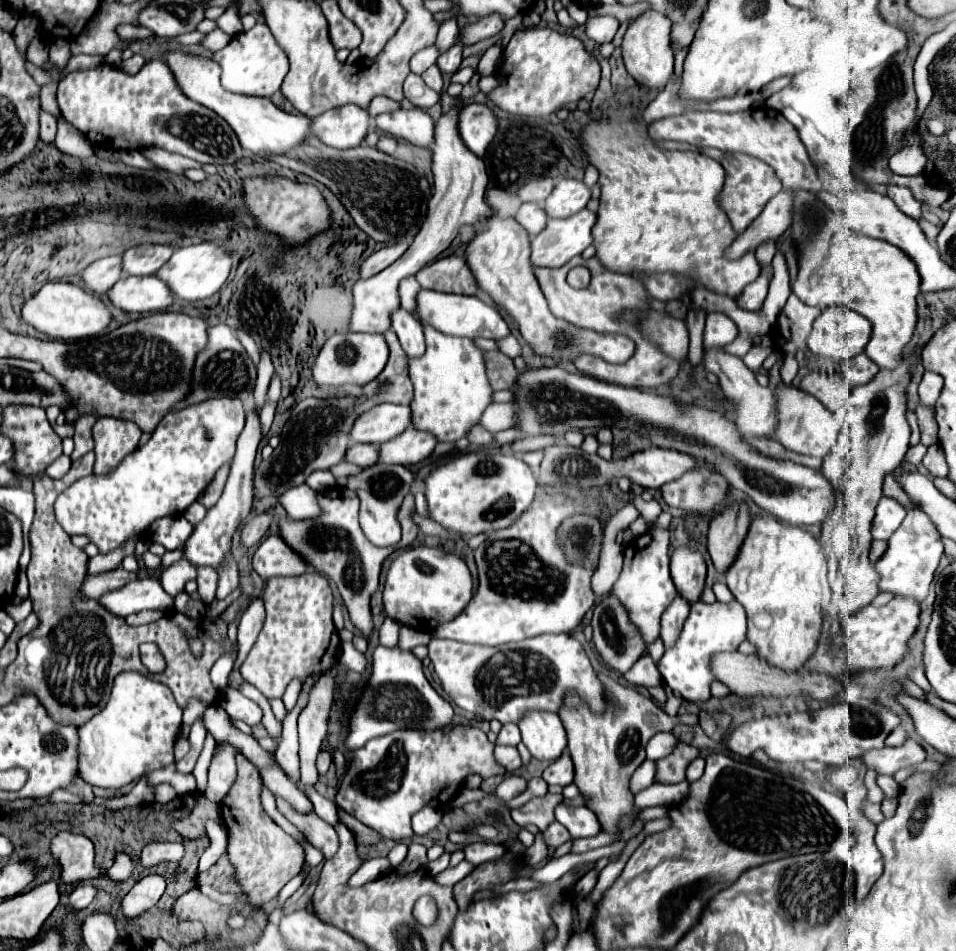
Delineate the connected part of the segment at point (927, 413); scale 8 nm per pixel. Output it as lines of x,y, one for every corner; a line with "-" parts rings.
922,405
916,411
918,423
920,423
920,433
922,433
922,443
926,447
938,443
938,429
936,429
936,419
934,419
934,409
924,409

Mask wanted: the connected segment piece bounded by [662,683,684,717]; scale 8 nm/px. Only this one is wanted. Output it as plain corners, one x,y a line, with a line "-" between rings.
663,683
662,686
667,694
667,701
664,703
664,707
662,707
662,709
664,709
670,717
676,717
676,713
678,713
678,709
680,709
680,705
684,699
681,696
676,697
673,691
665,683

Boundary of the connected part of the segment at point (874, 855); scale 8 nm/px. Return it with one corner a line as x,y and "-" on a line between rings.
866,815
858,821
858,833
856,833
856,845
852,849
854,859
854,873
856,873
856,901
860,903
870,887
876,883
876,879
882,875
884,861
880,857
880,851
874,843
876,835
876,823
872,823

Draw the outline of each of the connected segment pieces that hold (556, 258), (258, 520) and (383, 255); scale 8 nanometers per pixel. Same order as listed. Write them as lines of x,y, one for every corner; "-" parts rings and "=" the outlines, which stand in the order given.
582,209
568,219
550,219
546,229
534,237
530,261
536,267
562,267
592,245
592,227
598,215
=
260,513
260,515
256,515
254,519
250,519
250,521
242,527
242,533
240,533
240,543
242,543
242,547
252,547
252,545
256,545
256,543
266,535
266,531
268,531
268,527
270,527
270,521
272,521
272,517
270,517
268,513
=
396,243
390,247
384,247
376,253
372,253
360,267
360,277
372,277
376,273
380,273
382,269
386,269
388,265
392,265
396,259
400,259
404,255
404,251
408,249
408,243

